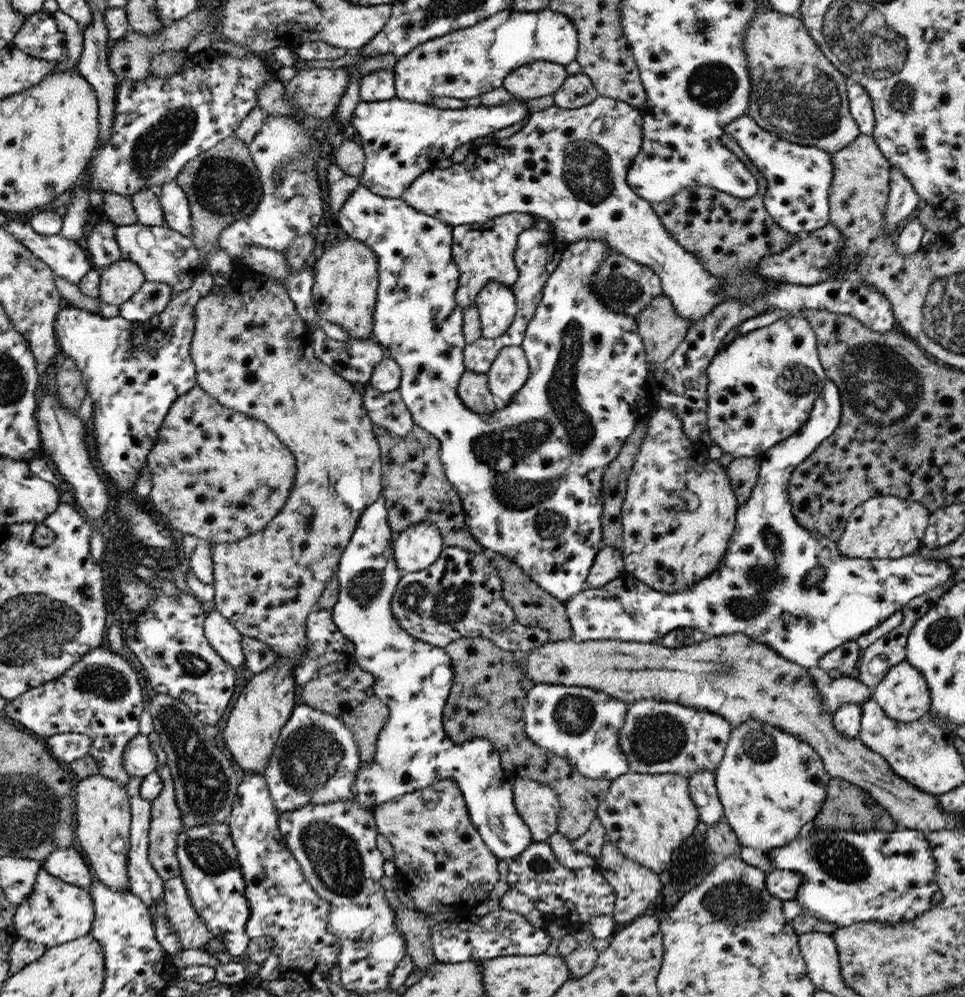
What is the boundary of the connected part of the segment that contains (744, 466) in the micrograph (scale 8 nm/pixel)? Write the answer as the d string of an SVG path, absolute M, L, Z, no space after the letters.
M756 457L736 458L726 469L737 503L744 504L759 480L760 459Z

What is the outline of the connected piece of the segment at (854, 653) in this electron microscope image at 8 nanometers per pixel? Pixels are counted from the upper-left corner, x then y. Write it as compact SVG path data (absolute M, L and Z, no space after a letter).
M854 640L845 642L825 654L819 662L819 667L824 670L839 670L842 676L858 676L857 666L861 658L862 648Z

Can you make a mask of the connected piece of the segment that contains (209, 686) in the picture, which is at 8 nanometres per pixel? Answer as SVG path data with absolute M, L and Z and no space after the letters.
M159 591L153 605L130 622L123 637L128 648L136 654L136 658L145 668L144 672L146 672L150 688L154 689L157 694L165 694L182 701L204 726L206 724L217 726L222 716L226 714L230 700L234 696L236 672L234 672L234 667L215 651L210 641L204 638L205 630L202 630L202 622L206 614L200 608L200 602L194 598L194 595L192 598L190 596L180 598L179 596L184 596L184 594L168 597Z

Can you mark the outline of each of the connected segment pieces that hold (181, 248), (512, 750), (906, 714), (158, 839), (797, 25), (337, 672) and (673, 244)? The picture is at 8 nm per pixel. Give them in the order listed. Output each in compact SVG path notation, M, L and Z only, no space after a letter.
M140 223L117 225L115 239L120 258L135 261L143 269L147 281L172 285L174 293L190 288L201 270L200 253L193 240L168 226L146 226Z
M482 637L461 638L452 641L444 648L451 658L454 669L453 686L443 708L443 727L446 734L455 743L470 741L472 738L484 738L490 741L500 753L503 770L508 771L512 778L528 778L547 784L556 791L560 803L560 820L558 833L568 840L576 840L588 831L590 824L597 815L600 801L607 795L611 781L606 779L589 779L582 776L565 758L539 747L528 738L523 721L523 708L527 692L535 685L521 670L522 651L507 651Z
M908 661L890 668L872 689L871 698L900 723L923 720L931 707L931 692L920 671Z
M166 764L158 766L156 772L162 777L164 788L160 795L151 801L151 816L149 825L148 860L157 870L163 882L176 879L181 875L178 858L179 834L183 830L183 813L180 812L178 801L175 799L175 781Z
M758 6L745 32L744 50L751 72L749 108L746 113L759 127L766 132L774 132L782 140L815 146L830 154L852 144L853 140L861 136L859 126L849 111L848 78L824 56L798 16Z
M344 658L320 670L315 679L301 687L300 693L302 703L336 716L350 727L359 745L362 763L371 763L375 758L380 732L390 718L390 708L375 695L374 683L375 676L372 673L360 668L353 658Z
M598 95L590 104L580 108L565 109L559 106L551 106L544 110L534 112L528 116L528 122L518 132L510 136L510 138L492 140L486 148L475 147L471 155L466 157L460 164L454 163L450 168L431 168L430 171L423 172L415 182L403 192L401 197L407 201L412 208L419 209L420 212L427 213L428 216L436 217L438 220L449 224L455 228L461 224L483 223L487 220L496 218L497 216L510 213L526 213L534 217L540 217L542 220L550 222L552 232L556 238L562 241L563 245L575 243L579 240L598 239L604 241L611 252L620 253L629 259L635 260L637 263L650 267L660 277L663 293L672 301L675 313L680 318L686 318L690 323L692 321L703 318L720 304L725 298L723 286L708 270L704 270L702 263L691 252L688 252L683 246L680 246L676 239L665 229L660 222L658 215L653 211L651 204L640 198L631 188L627 181L627 172L632 161L641 152L642 146L642 122L641 112L634 108L631 104L626 104L623 100Z

